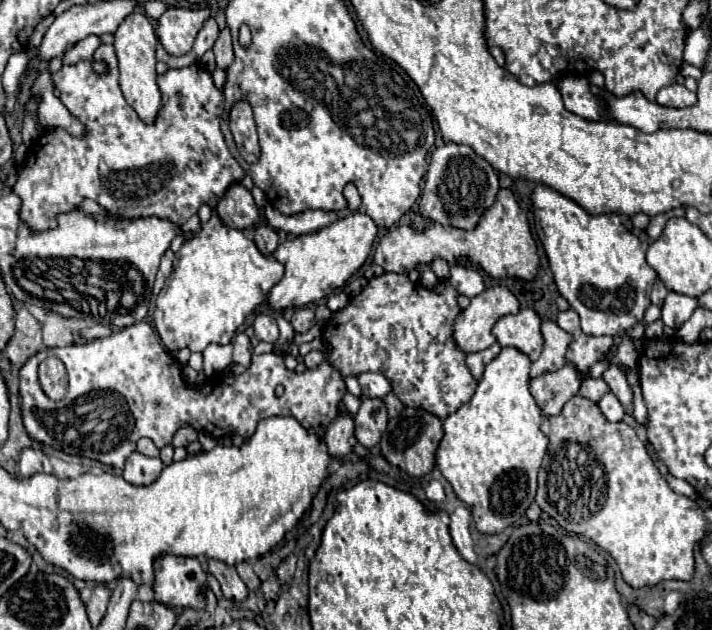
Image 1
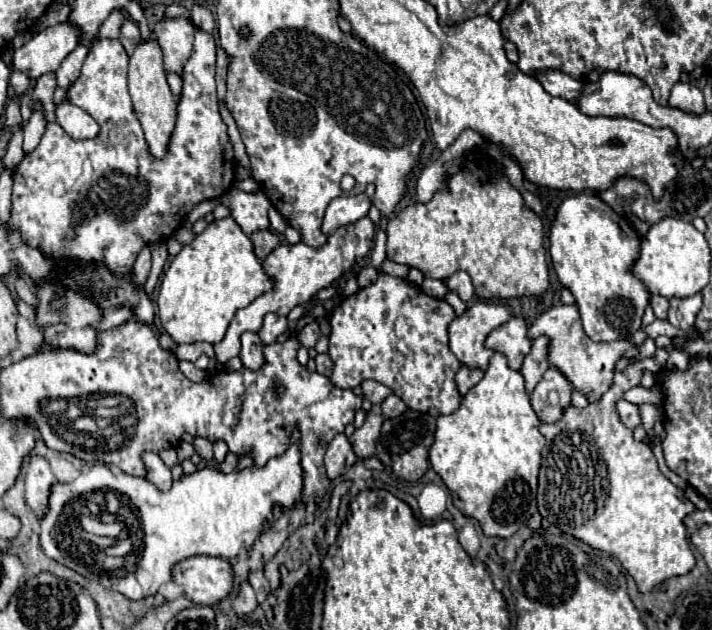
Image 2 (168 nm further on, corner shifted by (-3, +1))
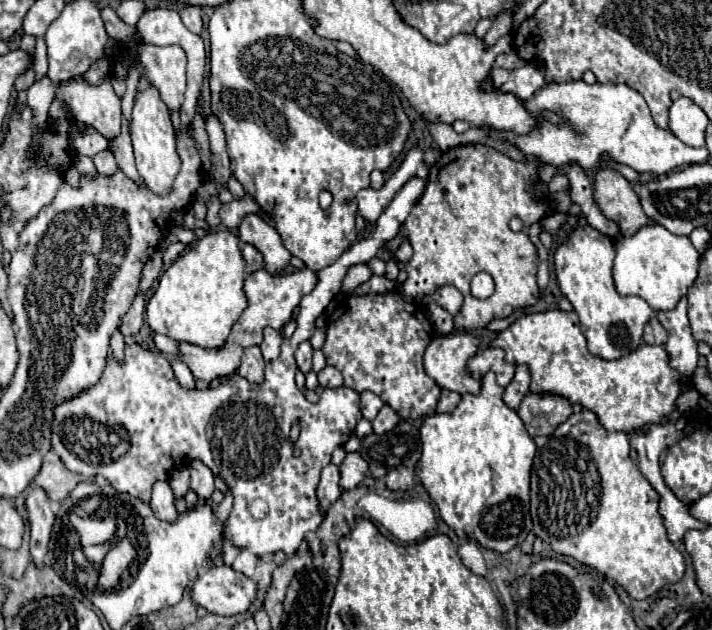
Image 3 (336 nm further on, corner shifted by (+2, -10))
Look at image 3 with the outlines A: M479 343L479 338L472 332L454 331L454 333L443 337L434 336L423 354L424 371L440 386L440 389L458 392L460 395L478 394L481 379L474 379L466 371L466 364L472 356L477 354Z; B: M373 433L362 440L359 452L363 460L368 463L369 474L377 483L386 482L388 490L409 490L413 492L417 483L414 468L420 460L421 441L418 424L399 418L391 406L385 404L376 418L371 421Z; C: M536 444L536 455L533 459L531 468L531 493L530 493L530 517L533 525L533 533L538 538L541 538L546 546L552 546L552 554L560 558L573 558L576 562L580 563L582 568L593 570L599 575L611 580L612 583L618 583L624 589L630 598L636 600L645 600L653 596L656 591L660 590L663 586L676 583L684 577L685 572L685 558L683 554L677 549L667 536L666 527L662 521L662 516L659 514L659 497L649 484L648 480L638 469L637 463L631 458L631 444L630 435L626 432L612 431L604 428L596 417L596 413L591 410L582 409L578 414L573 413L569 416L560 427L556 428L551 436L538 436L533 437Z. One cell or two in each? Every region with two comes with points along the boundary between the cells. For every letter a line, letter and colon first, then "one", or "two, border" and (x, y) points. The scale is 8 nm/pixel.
A: one
B: two, border (401, 419), (392, 429), (381, 434), (373, 433)
C: one

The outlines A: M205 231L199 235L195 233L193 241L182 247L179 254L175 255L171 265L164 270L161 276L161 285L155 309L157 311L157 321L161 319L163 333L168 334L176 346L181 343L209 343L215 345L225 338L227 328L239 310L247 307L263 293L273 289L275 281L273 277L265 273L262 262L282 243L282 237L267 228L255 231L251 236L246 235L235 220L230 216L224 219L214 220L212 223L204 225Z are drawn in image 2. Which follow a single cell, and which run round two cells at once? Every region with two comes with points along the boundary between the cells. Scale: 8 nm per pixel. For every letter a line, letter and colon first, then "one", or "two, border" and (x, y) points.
A: two, border (250, 236), (253, 252), (261, 262)

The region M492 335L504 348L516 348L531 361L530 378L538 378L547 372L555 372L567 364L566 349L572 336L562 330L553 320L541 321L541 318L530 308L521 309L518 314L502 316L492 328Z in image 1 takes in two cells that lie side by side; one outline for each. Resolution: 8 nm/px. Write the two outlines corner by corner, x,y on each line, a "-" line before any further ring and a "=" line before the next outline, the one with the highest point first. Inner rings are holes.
525,308
518,311
518,314
502,316
492,328
492,335
501,347
516,348
534,362
542,352
540,326
541,318
538,314
=
553,320
541,321
540,330
543,338
542,352
536,361
531,362
531,379
555,372
566,365
566,349
572,341
572,336

